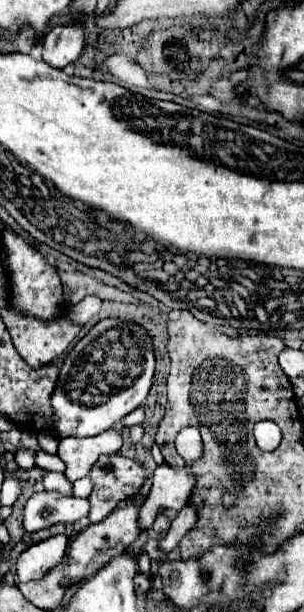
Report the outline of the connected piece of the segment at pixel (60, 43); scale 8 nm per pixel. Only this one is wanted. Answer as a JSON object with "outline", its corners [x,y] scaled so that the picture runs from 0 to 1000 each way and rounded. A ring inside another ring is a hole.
{"outline":[[[178,42],[138,65],[138,98],[178,111],[211,111],[257,98],[276,78],[276,42]]]}

